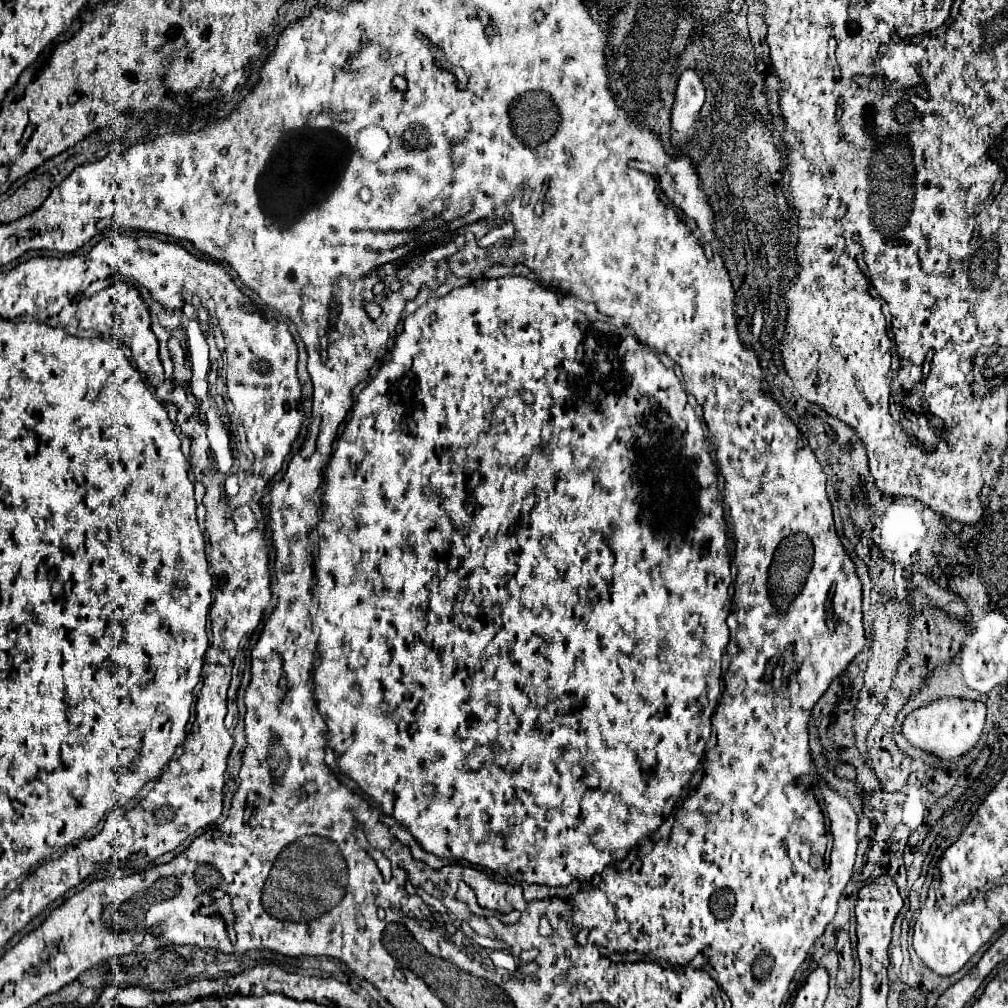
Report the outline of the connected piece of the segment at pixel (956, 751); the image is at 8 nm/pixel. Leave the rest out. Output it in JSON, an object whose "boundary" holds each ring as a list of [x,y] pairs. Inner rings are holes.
{"boundary":[[[938,699],[934,703],[928,703],[916,711],[912,711],[904,725],[904,737],[914,745],[924,749],[926,753],[934,753],[942,759],[956,761],[966,751],[976,747],[980,733],[984,729],[986,721],[986,707],[978,701],[962,701],[962,699]]]}

